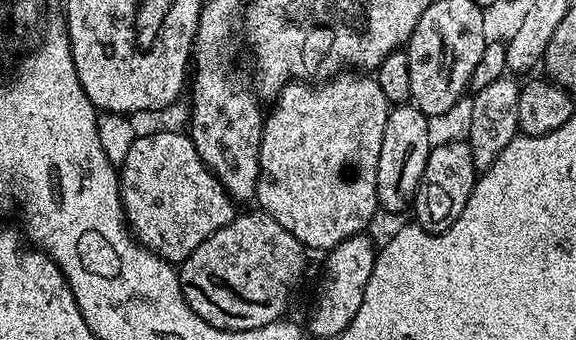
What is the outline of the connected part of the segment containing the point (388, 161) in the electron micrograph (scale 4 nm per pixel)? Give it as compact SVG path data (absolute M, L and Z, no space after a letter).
M396 104L389 109L386 128L382 132L382 152L378 152L376 200L381 211L389 210L396 214L399 210L409 209L434 145L433 139L428 139L428 125L428 115L423 114L417 106Z

